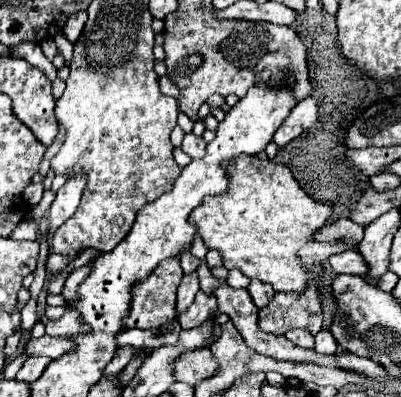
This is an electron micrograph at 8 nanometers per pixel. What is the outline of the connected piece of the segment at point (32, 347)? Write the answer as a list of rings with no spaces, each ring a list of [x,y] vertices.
[[[42,336],[42,338],[28,338],[24,344],[24,354],[28,356],[48,356],[48,358],[58,358],[66,354],[66,350],[72,350],[72,344],[68,338],[52,338],[52,336]]]

